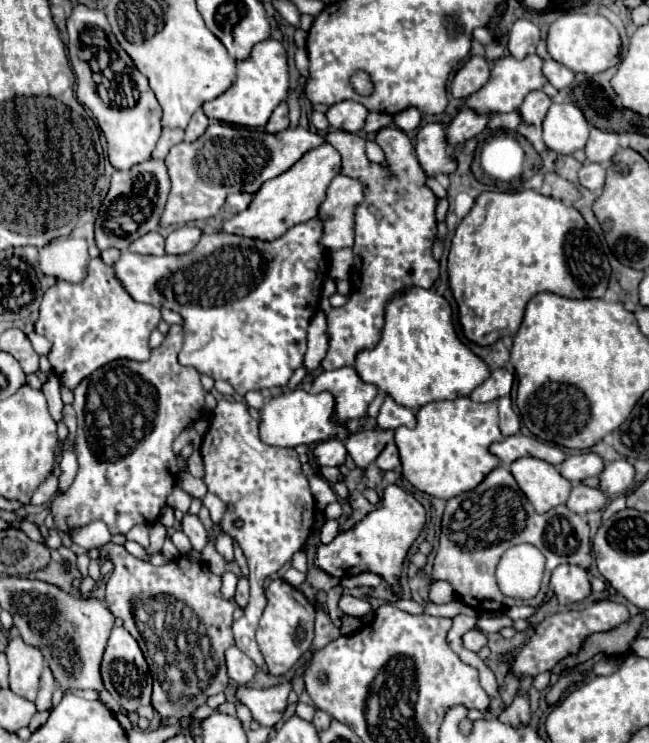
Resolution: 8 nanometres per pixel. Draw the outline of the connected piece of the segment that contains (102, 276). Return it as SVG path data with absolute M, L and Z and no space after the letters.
M94 258L88 264L88 276L82 282L56 282L46 290L34 330L52 342L48 354L50 366L60 378L60 384L74 390L96 368L112 360L148 360L148 336L158 322L160 310L150 304L134 302L112 276L112 266Z

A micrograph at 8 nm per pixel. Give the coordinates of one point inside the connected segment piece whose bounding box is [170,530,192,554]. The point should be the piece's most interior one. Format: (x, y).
(180, 540)

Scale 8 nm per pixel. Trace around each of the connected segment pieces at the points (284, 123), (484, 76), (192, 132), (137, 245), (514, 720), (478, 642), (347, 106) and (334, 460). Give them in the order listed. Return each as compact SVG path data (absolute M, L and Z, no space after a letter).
M282 102L276 110L274 110L274 114L270 116L270 120L268 120L268 124L266 124L266 130L270 132L270 134L276 134L276 132L282 132L282 130L286 130L288 128L288 106L286 106L286 102Z
M472 56L454 76L452 80L452 96L454 98L468 98L470 94L474 94L476 90L480 90L490 76L490 68L486 58L482 56Z
M198 110L198 112L192 116L192 120L190 120L188 128L186 128L186 138L184 138L184 142L194 142L194 140L198 140L198 138L206 132L206 128L208 128L208 118L206 118L206 114L204 114L202 110Z
M148 232L140 240L134 240L128 250L130 252L136 252L136 254L164 256L164 238L158 232Z
M520 694L514 698L512 706L500 714L500 720L504 720L506 724L512 726L520 726L520 724L530 724L532 712L530 712L530 698L526 694Z
M468 630L464 636L462 636L462 642L468 650L472 652L478 652L482 646L486 646L486 636L480 632L480 630Z
M344 100L338 104L332 104L326 112L326 118L330 122L332 128L336 130L344 130L344 132L358 132L364 126L368 110L354 102L354 100Z
M326 440L320 442L314 450L312 450L312 462L322 468L322 466L340 466L346 460L346 448L344 442L340 440Z

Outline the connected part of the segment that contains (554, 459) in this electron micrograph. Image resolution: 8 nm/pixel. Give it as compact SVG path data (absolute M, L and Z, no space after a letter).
M524 434L508 436L502 442L492 444L490 452L496 454L504 466L510 466L514 460L524 458L524 456L534 456L534 458L546 460L554 466L560 466L566 460L566 454L558 446L530 438L530 436L524 436Z

